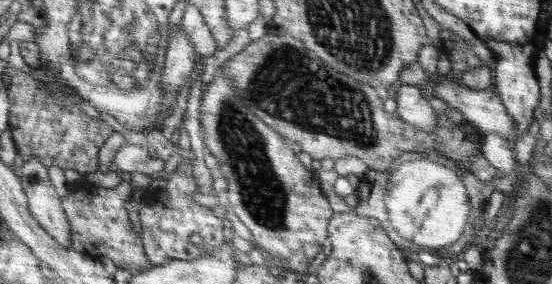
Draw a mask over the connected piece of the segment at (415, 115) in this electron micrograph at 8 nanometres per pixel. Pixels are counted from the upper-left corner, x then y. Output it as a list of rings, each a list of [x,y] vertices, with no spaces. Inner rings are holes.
[[[400,84],[396,86],[396,89],[397,110],[395,113],[397,116],[426,132],[436,132],[437,116],[429,104],[426,91],[420,86],[407,84]]]

